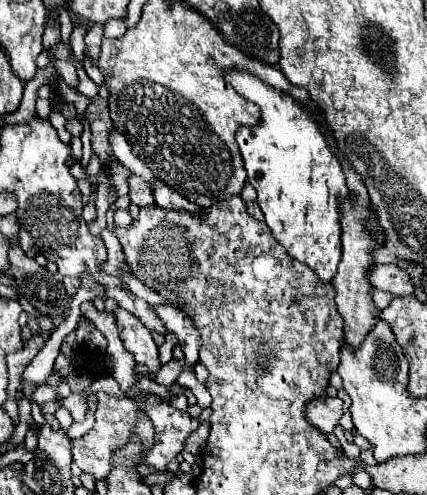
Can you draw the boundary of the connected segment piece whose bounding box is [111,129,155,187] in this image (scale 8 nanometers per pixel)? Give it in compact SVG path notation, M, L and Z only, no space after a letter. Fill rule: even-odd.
M115 129L111 131L111 147L113 147L115 157L117 157L127 169L131 169L133 173L137 173L137 175L151 187L151 181L155 181L155 179L153 179L153 173L131 153L131 147L129 147L129 143L125 141L125 137L123 137L121 133L117 133Z

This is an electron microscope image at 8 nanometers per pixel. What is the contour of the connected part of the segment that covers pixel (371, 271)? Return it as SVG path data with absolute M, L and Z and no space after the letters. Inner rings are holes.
M373 265L367 269L367 281L371 287L381 289L385 293L391 293L393 297L399 295L411 295L411 279L407 279L407 273L401 271L395 265Z

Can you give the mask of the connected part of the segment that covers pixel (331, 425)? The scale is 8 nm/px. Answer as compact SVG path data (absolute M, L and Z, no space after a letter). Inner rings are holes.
M319 397L307 405L307 419L323 433L331 433L343 417L343 401L339 397Z

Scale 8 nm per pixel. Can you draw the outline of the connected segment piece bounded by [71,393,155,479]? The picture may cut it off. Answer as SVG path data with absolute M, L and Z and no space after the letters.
M95 393L97 395L97 411L95 411L95 425L93 429L77 439L71 439L71 453L73 463L83 469L85 473L93 473L97 479L103 479L111 473L111 457L115 451L131 441L133 435L139 435L143 439L143 455L147 455L155 445L155 427L151 419L139 411L137 403L127 397L113 397L109 393Z

